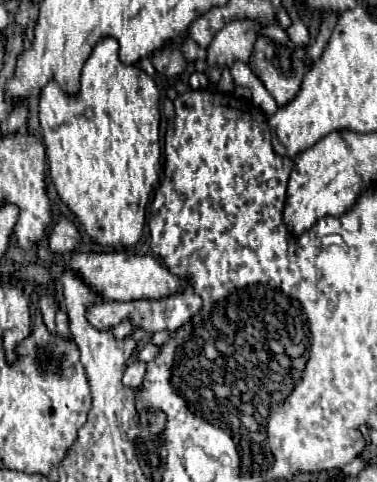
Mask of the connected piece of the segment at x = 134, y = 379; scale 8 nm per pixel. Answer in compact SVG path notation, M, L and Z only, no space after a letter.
M131 359L129 365L127 365L127 369L125 369L123 383L125 383L125 385L131 385L131 387L139 387L139 385L143 383L145 371L147 371L147 363L145 363L145 361Z

